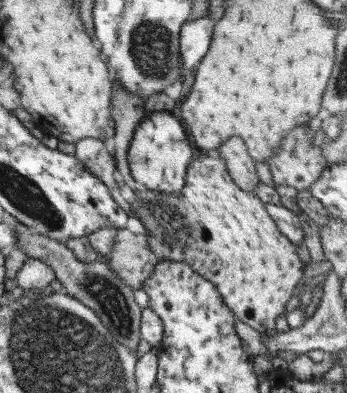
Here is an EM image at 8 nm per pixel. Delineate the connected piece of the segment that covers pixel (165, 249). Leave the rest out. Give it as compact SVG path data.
M202 153L196 159L191 159L179 197L140 187L134 194L127 215L141 222L145 229L143 236L148 238L155 256L165 261L187 263L215 287L226 308L243 324L248 324L261 334L263 330L274 330L275 318L285 316L285 306L292 299L291 292L303 274L304 264L295 251L296 246L279 233L267 215L263 202L253 193L243 191L234 184L220 156Z

